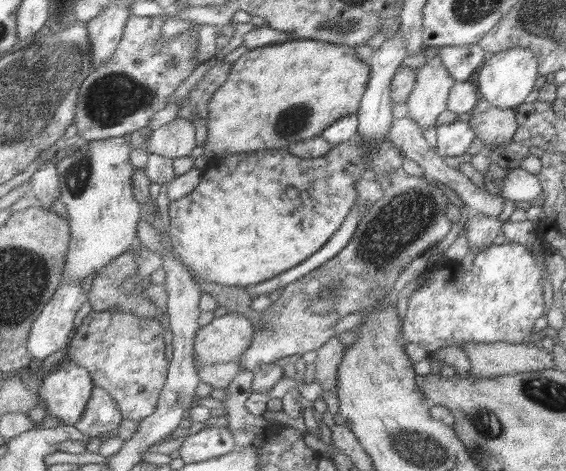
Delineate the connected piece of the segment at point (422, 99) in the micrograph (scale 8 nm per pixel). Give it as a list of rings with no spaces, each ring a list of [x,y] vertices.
[[[427,47],[425,65],[418,69],[418,82],[409,101],[405,103],[409,116],[423,129],[437,125],[439,115],[448,109],[451,90],[456,79],[439,60],[439,48]]]

